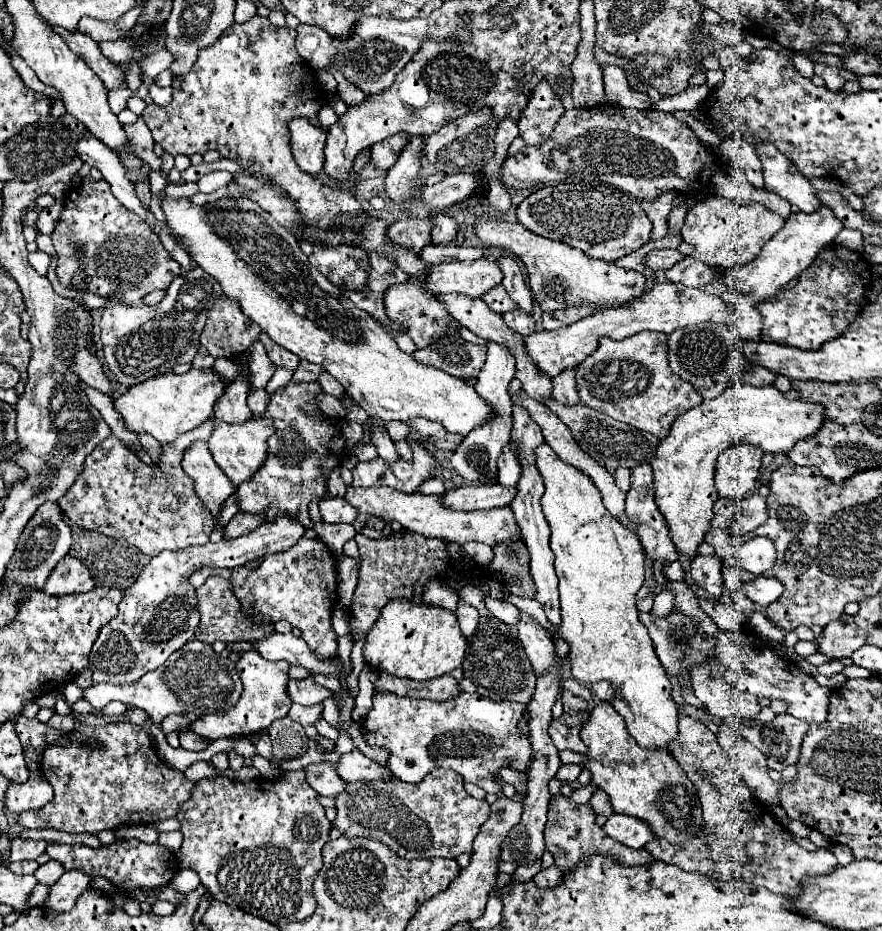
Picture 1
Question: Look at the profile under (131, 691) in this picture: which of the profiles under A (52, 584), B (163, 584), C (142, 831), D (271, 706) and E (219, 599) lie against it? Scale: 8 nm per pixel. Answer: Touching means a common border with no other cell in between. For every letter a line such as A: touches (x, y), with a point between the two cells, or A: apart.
A: apart
B: touches (148, 671)
C: apart
D: touches (238, 697)
E: touches (201, 642)

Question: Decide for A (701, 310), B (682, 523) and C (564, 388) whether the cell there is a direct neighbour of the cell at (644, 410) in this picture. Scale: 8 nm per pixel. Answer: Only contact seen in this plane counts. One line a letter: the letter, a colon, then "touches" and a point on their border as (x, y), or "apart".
A: touches (617, 340)
B: touches (679, 416)
C: touches (575, 385)

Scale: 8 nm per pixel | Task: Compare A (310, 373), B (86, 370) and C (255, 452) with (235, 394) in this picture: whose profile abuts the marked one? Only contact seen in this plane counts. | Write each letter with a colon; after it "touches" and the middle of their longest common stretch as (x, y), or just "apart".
A: apart
B: apart
C: touches (234, 423)

